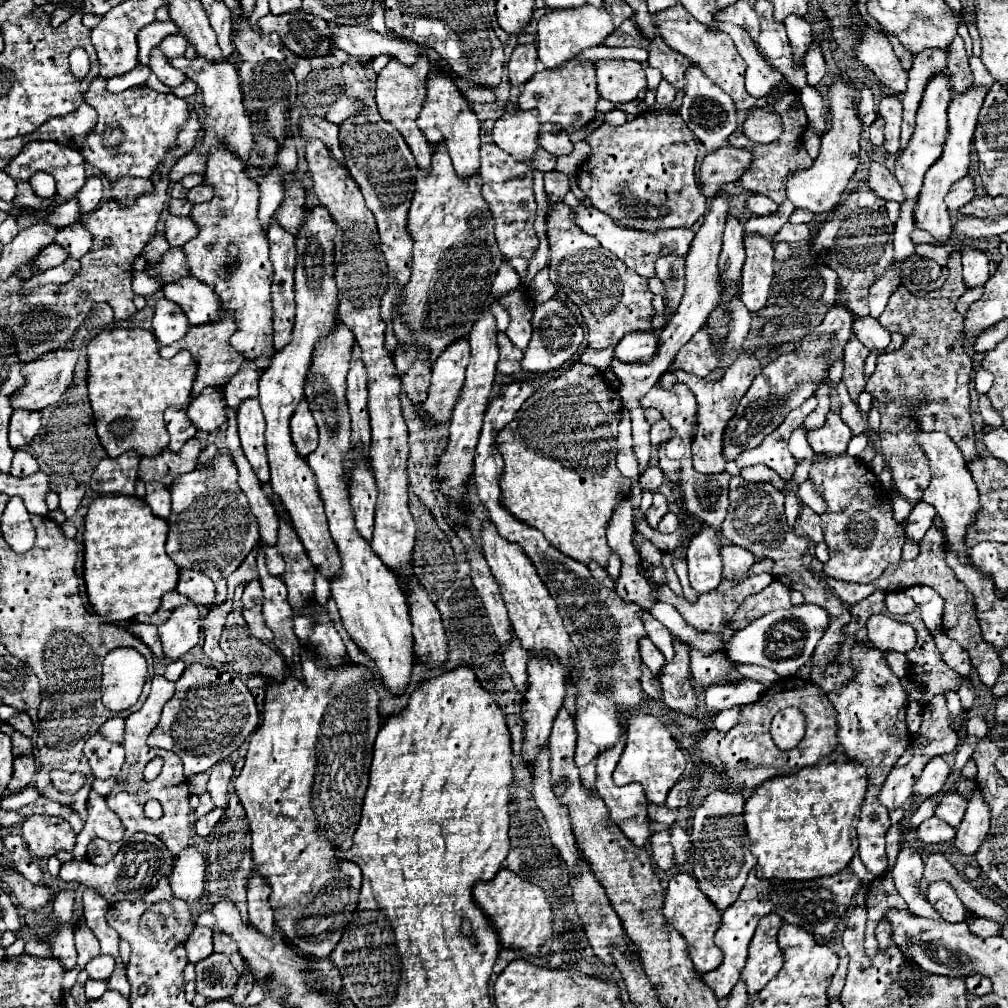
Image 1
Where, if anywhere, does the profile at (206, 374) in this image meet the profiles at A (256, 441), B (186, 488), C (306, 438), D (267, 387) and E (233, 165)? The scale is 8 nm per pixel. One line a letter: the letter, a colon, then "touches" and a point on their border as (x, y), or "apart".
A: apart
B: apart
C: apart
D: apart
E: touches (234, 333)

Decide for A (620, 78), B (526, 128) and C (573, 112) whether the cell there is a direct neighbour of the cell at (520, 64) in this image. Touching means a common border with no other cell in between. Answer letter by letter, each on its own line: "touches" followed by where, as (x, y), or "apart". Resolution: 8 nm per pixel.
A: apart
B: apart
C: touches (531, 77)

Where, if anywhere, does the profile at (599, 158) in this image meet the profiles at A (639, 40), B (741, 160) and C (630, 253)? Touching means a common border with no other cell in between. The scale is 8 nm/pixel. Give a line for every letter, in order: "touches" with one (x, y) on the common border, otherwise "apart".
A: apart
B: touches (701, 187)
C: touches (635, 227)

